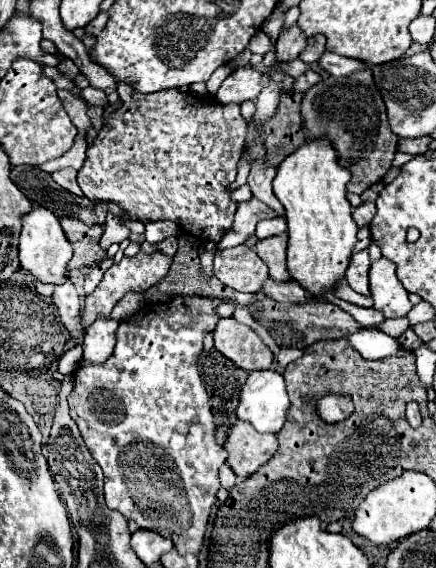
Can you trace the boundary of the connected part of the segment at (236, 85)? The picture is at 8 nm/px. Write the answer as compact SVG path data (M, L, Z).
M236 68L220 86L216 100L220 104L242 104L246 100L254 100L262 90L262 74L252 68Z

